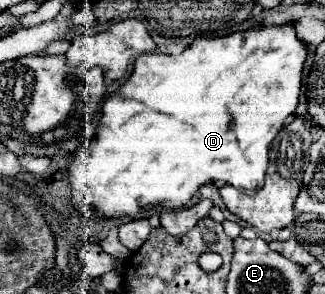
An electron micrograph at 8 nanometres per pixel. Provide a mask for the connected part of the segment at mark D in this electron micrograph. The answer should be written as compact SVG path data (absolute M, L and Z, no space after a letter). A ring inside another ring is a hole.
M275 25L275 27L261 27L261 29L251 29L245 33L233 33L225 37L195 37L193 43L181 53L181 55L141 55L133 63L133 73L125 81L125 85L119 89L117 95L109 97L103 103L101 109L101 123L99 129L87 139L89 143L83 143L75 159L69 165L69 183L71 183L71 197L69 203L77 207L83 215L85 221L91 221L95 217L105 217L105 219L119 219L119 217L135 217L139 213L139 207L165 207L165 209L175 209L175 207L185 207L193 195L197 193L199 187L207 183L227 183L237 189L261 189L263 187L263 177L269 165L269 145L275 139L275 135L281 131L283 121L289 113L295 111L299 103L299 89L301 89L301 77L303 77L303 63L307 59L307 45L295 37L293 25Z

